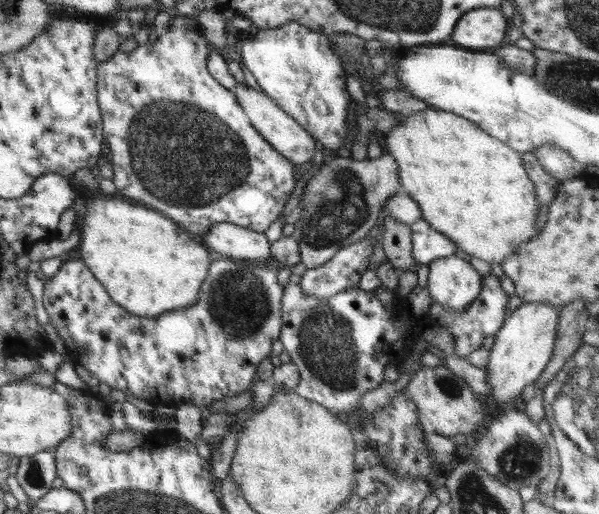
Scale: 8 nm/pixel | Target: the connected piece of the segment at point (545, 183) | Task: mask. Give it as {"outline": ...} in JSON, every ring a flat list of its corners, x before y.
{"outline":[[533,152,521,153,521,160,528,178,536,185,536,200,540,200,540,208,546,209,554,200,556,187,560,181,543,171]]}

